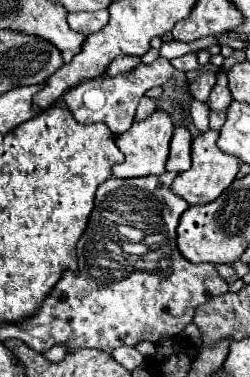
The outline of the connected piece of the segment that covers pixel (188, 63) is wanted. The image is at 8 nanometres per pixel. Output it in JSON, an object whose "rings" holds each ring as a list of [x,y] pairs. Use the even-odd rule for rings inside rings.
{"rings":[[[186,53],[186,55],[182,55],[182,57],[178,57],[178,59],[172,59],[170,61],[178,71],[194,71],[194,69],[200,69],[200,63],[198,63],[198,57],[196,57],[196,53]]]}

